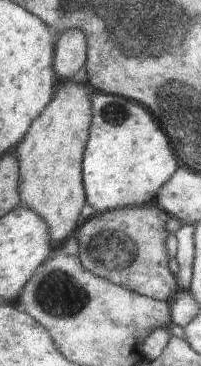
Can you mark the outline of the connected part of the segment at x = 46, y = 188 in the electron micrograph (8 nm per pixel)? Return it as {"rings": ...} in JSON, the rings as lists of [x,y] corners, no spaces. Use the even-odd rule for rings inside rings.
{"rings":[[[59,80],[50,103],[34,119],[22,143],[16,147],[21,205],[33,209],[46,221],[55,247],[78,227],[80,212],[86,204],[81,163],[93,118],[91,96],[85,84]]]}

